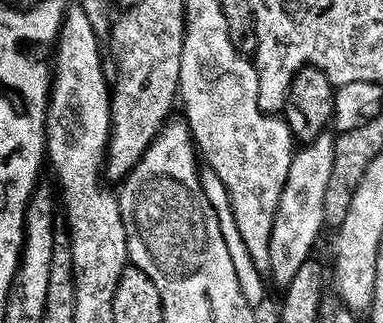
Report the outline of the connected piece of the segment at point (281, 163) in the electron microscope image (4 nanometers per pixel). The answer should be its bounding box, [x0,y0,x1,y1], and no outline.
[197,113,297,257]

